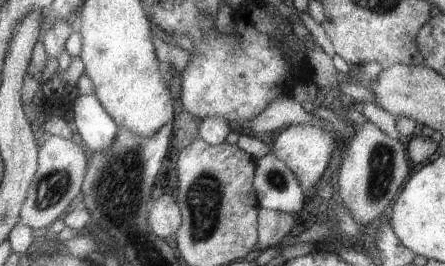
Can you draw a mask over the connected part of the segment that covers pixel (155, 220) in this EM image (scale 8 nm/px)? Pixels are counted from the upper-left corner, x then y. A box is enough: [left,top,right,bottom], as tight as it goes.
[147,194,182,238]

